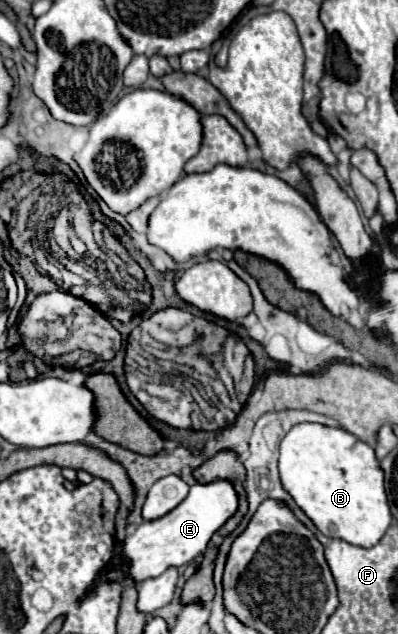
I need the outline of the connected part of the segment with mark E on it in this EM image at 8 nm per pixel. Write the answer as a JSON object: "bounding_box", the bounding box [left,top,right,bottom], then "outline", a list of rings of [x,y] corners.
{"bounding_box":[102,481,238,585],"outline":[[[230,481],[192,485],[186,501],[182,501],[178,509],[172,509],[166,517],[160,517],[158,521],[144,521],[132,533],[128,533],[124,541],[118,541],[112,561],[102,571],[102,575],[108,571],[118,571],[120,575],[124,575],[124,571],[128,571],[132,581],[138,585],[146,579],[162,575],[168,567],[188,565],[196,555],[200,555],[206,549],[214,531],[220,529],[230,515],[234,515],[236,507],[238,507],[238,497]]]}

